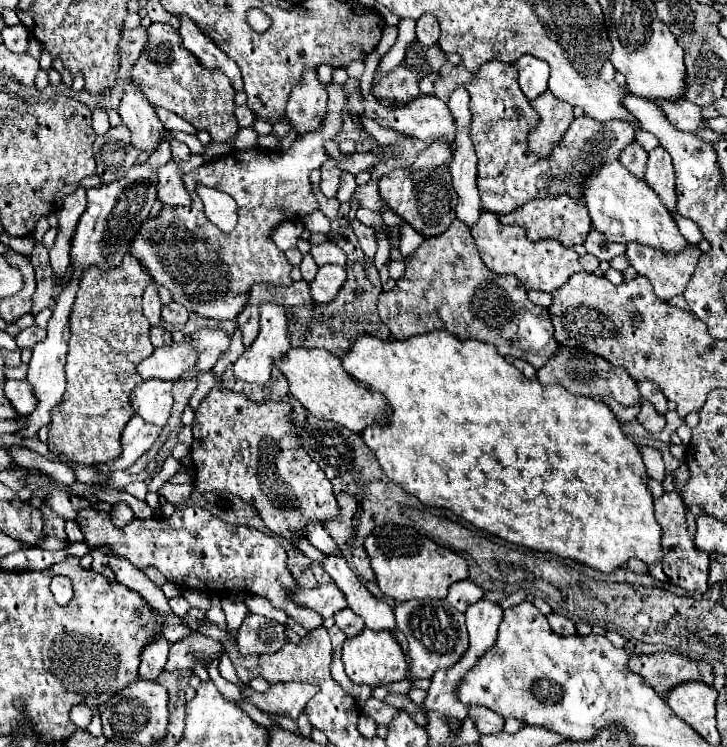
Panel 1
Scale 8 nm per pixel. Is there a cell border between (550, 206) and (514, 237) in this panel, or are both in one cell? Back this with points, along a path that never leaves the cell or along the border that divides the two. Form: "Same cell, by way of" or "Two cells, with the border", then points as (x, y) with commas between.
Two cells, with the border (499, 215), (498, 220), (503, 225), (520, 226), (520, 228), (527, 232), (528, 238), (531, 241), (557, 240), (561, 245), (573, 248)

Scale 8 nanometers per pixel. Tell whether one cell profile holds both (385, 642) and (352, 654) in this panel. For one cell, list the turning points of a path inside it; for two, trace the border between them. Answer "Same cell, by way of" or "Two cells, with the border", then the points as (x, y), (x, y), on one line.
Same cell, by way of (381, 654)

